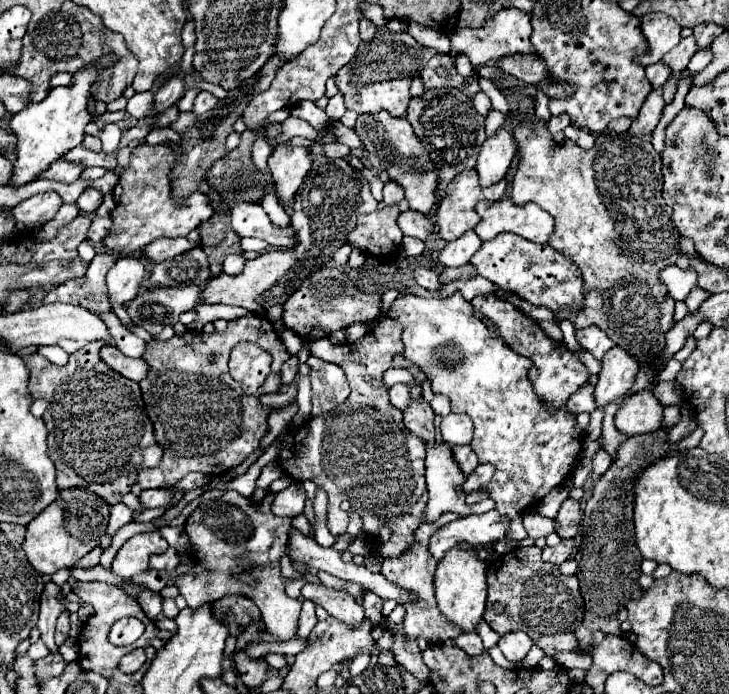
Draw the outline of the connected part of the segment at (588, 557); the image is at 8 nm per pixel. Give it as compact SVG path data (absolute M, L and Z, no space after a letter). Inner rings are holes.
M661 424L655 432L629 436L619 448L611 468L595 482L593 496L587 500L581 520L581 546L577 550L577 578L581 584L581 596L585 600L583 622L575 630L577 636L577 652L589 654L593 650L593 632L601 630L603 634L623 636L621 622L617 620L617 612L625 608L631 600L633 592L639 588L641 576L641 554L635 544L635 526L633 526L633 500L635 500L635 482L639 474L655 464L661 458L673 454L673 446L667 440L669 426Z

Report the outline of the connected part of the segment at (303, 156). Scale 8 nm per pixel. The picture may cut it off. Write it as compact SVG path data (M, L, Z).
M279 146L269 156L269 170L277 182L277 196L285 208L291 208L293 196L303 184L305 174L311 170L311 154L307 148Z

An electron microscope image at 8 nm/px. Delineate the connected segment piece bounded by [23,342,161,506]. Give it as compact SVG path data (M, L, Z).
M97 342L87 344L79 352L71 354L65 366L57 366L37 352L23 356L23 360L31 370L29 392L33 398L45 398L49 402L43 420L49 430L49 458L57 468L59 490L89 488L89 492L97 492L107 504L113 506L131 490L141 468L153 468L161 462L161 448L157 448L157 442L153 440L153 424L145 414L139 384L111 370L99 356L101 346L103 344Z

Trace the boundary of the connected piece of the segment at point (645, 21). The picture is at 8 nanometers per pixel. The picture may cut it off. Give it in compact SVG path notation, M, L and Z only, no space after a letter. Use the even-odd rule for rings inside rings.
M645 14L641 18L641 30L649 42L649 52L637 58L643 66L659 62L681 40L681 26L667 14Z

